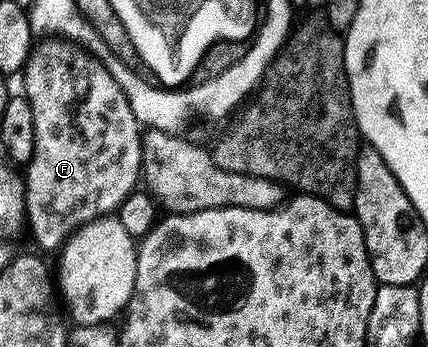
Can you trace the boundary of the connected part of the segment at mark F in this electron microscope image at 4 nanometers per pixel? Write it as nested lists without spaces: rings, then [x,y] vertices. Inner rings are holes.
[[[49,36],[46,42],[38,41],[33,49],[29,52],[29,58],[25,62],[23,77],[25,77],[24,97],[28,98],[31,104],[31,112],[35,112],[35,152],[33,153],[32,162],[28,163],[27,170],[29,175],[24,175],[25,183],[25,217],[27,219],[28,233],[33,233],[33,238],[45,250],[58,251],[74,228],[80,227],[82,224],[100,215],[102,212],[114,211],[126,195],[131,192],[129,181],[133,177],[138,177],[141,165],[141,140],[143,137],[142,127],[139,125],[135,114],[131,110],[131,104],[123,92],[123,88],[115,80],[115,76],[105,67],[104,61],[93,54],[88,54],[84,50],[84,45],[78,44],[73,40],[66,40],[61,36]]]

